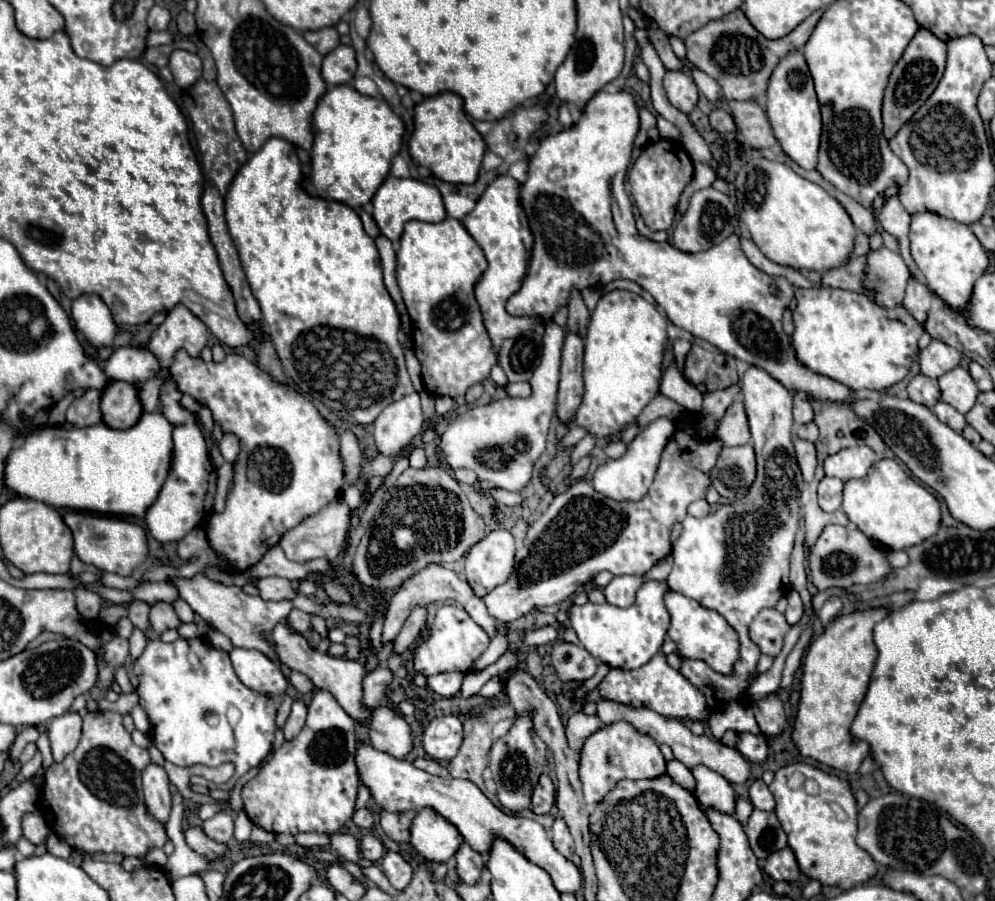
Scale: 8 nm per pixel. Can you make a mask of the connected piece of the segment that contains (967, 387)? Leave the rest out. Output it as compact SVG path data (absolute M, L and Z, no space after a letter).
M953 367L943 377L939 377L939 387L941 401L953 405L961 413L967 413L979 395L979 389L973 383L969 371L963 367Z

